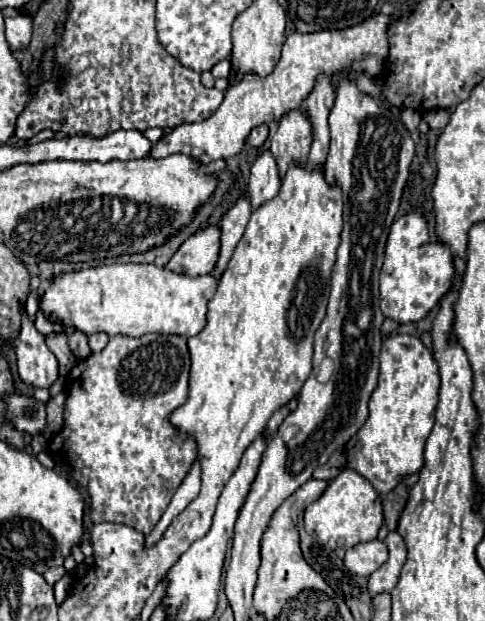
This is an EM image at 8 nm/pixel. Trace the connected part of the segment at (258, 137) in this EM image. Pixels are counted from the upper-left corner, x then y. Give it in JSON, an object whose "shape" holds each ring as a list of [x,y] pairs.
{"shape":[[[260,125],[260,127],[252,129],[252,133],[250,133],[250,137],[248,137],[248,143],[250,143],[252,147],[262,147],[264,141],[266,141],[266,137],[268,137],[268,125]]]}

